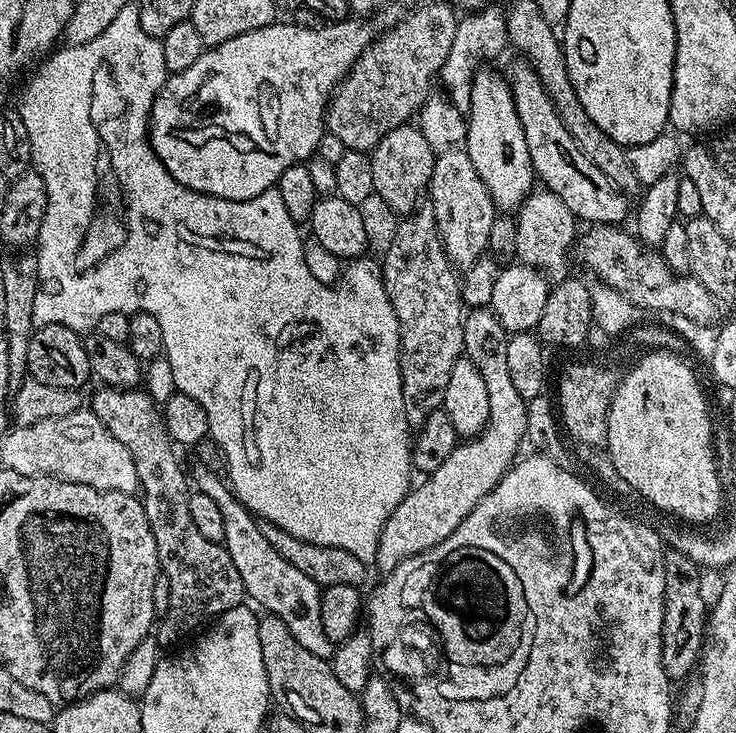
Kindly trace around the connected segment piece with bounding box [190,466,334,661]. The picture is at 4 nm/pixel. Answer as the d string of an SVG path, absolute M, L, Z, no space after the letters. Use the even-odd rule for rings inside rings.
M199 466L190 472L195 487L209 498L218 502L218 511L222 514L224 527L224 549L234 558L234 566L238 566L238 574L242 574L245 593L252 596L264 607L263 611L270 616L282 618L286 622L286 630L294 634L294 639L310 654L318 654L318 658L331 661L334 645L326 638L326 630L322 630L322 608L320 606L320 585L315 584L302 570L290 566L270 542L266 542L257 519L248 511L243 501L217 473Z

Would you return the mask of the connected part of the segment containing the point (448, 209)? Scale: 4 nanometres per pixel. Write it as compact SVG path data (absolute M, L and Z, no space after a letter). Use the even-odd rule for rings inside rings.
M463 147L448 148L437 155L430 185L430 203L448 260L457 269L467 270L488 252L490 225L498 209L490 198L490 190L486 190L486 182L478 178L478 170L474 170L474 162L470 162Z

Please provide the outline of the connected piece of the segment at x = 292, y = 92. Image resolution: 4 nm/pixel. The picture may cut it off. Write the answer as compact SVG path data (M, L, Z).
M349 18L340 20L337 24L325 23L318 29L306 29L296 26L294 23L273 22L262 26L258 30L250 30L246 34L238 34L238 38L230 38L226 42L209 47L194 62L194 66L188 67L181 72L174 72L164 81L162 90L156 96L152 107L152 118L150 121L150 139L154 154L166 166L166 170L182 186L192 188L195 192L201 192L207 196L217 196L223 200L249 200L258 194L262 194L267 188L275 188L278 178L282 178L282 170L290 170L290 166L303 164L312 159L320 137L326 128L326 109L328 101L331 100L333 92L341 80L348 75L354 62L366 50L366 46L372 43L374 31L360 18Z

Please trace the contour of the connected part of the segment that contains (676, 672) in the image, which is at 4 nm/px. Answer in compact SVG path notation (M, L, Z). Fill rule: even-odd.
M675 550L665 551L664 613L662 614L662 666L669 681L684 680L697 669L700 654L706 643L706 604L704 584L700 581L701 565Z

